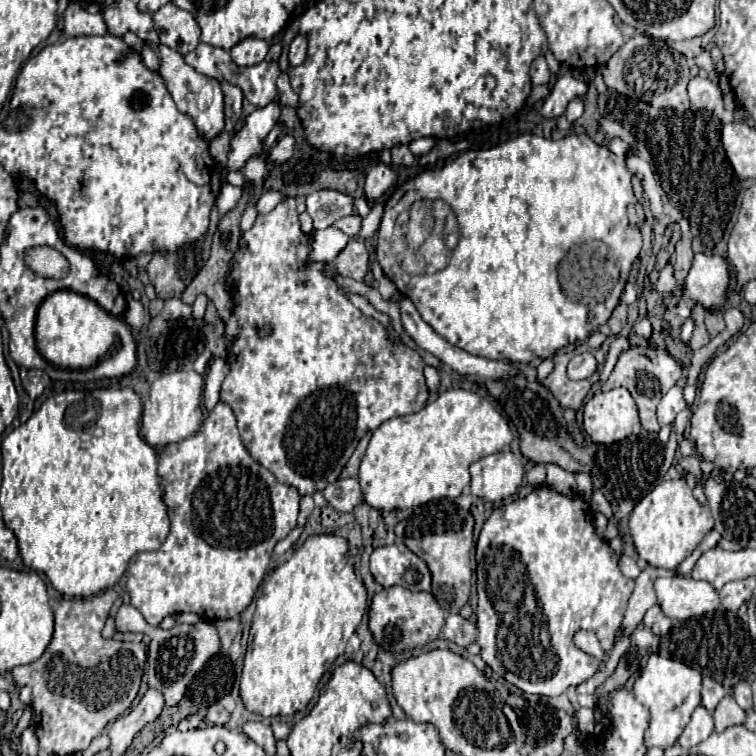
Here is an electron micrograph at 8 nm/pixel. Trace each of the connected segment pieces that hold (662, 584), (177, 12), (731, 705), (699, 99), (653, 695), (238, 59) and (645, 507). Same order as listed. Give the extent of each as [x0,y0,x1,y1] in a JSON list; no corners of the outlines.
[[654,576,720,620],[154,4,200,56],[714,696,744,732],[688,76,724,116],[634,654,700,748],[230,38,268,66],[630,480,714,568]]

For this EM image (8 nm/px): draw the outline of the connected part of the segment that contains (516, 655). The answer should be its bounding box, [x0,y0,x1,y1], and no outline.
[476,486,634,696]

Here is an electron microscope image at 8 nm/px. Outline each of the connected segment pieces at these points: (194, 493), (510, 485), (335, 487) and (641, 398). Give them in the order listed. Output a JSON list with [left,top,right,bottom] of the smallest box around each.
[[126,402,300,626],[470,450,524,502],[324,478,362,512],[608,346,682,436]]

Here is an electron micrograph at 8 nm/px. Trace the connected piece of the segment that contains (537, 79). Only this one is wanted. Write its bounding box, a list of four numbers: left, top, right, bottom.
[530,56,552,86]

